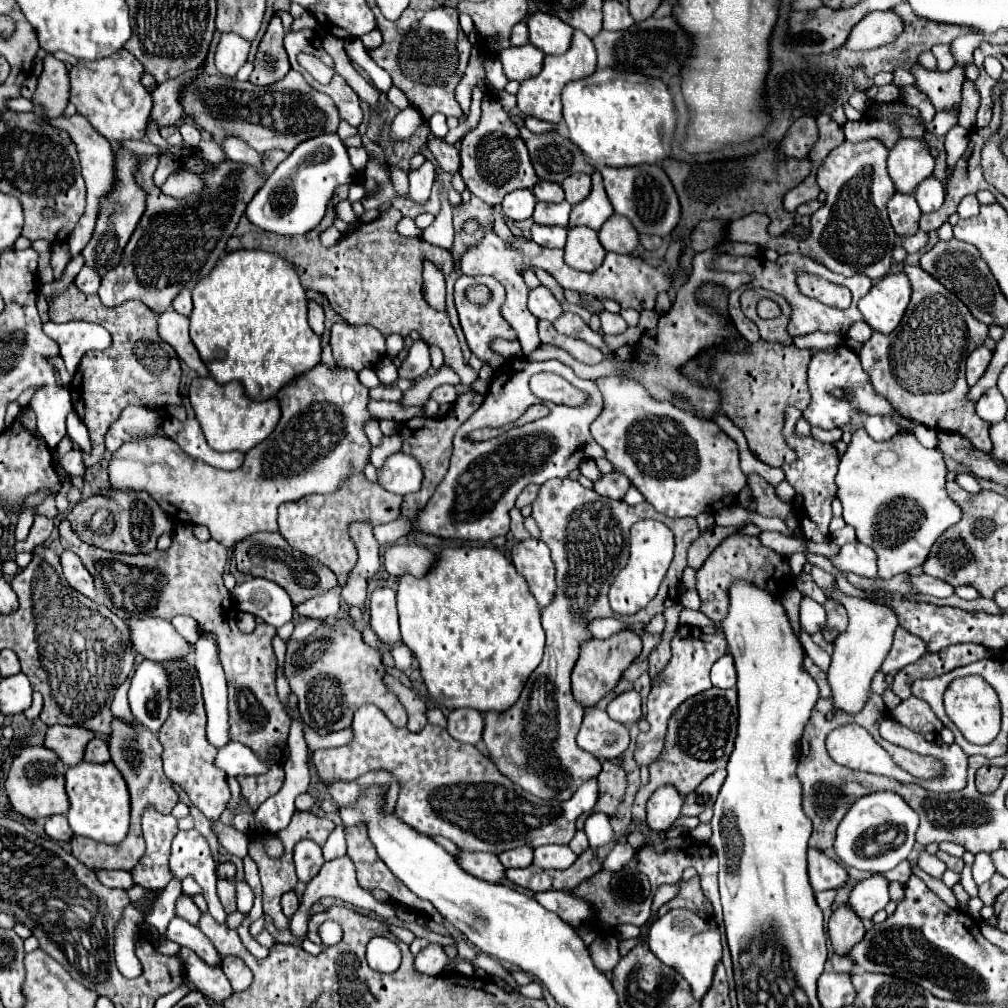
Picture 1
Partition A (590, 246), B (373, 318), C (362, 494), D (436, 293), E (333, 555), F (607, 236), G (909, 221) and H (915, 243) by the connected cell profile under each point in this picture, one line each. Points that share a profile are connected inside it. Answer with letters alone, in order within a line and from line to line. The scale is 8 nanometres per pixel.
A
B
C E
D
F
G
H

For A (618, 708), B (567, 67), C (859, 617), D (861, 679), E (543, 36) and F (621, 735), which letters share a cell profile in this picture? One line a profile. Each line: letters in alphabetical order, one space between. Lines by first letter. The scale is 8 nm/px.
A
B
C D
E
F

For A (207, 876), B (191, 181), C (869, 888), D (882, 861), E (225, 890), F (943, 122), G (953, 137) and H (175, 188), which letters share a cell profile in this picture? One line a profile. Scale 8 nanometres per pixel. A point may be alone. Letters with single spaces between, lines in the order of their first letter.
A
B H
C
D
E
F
G

